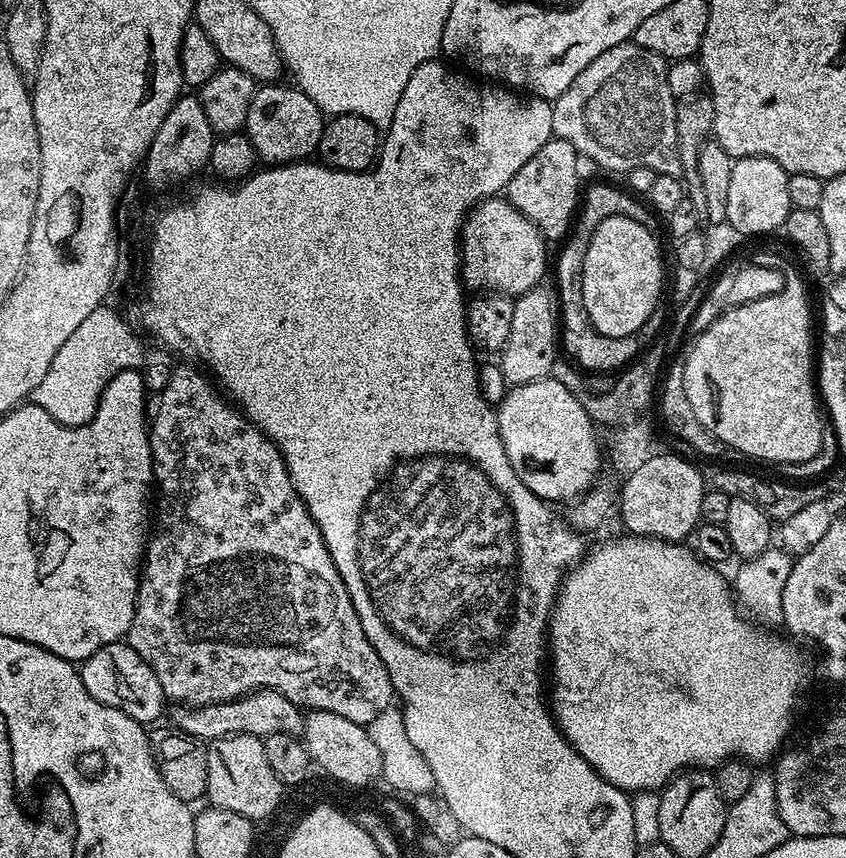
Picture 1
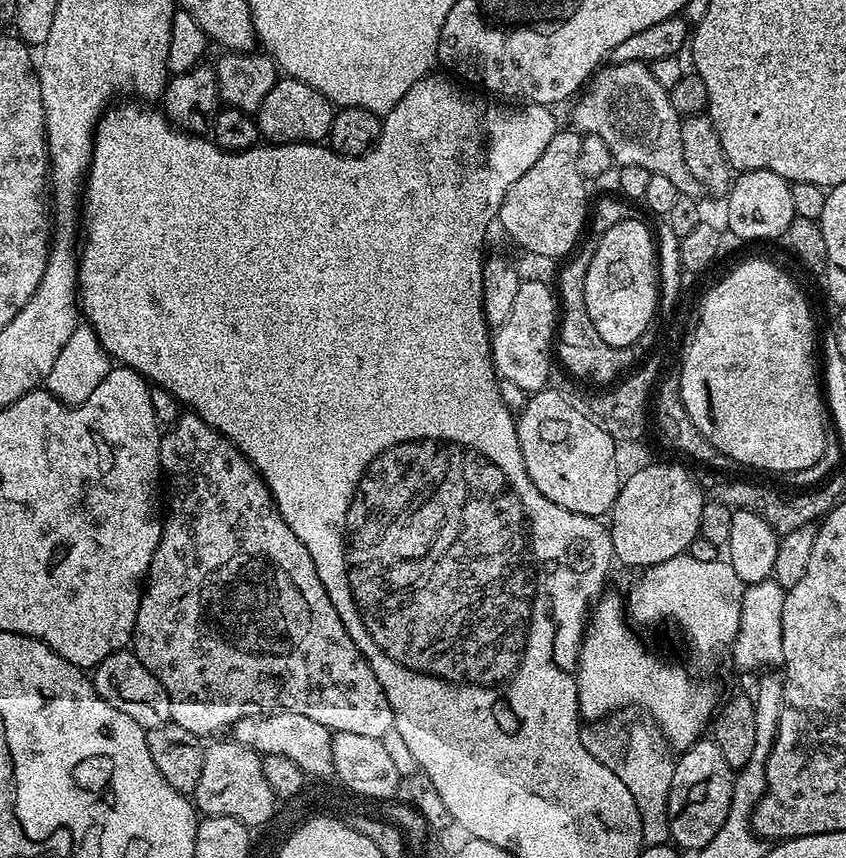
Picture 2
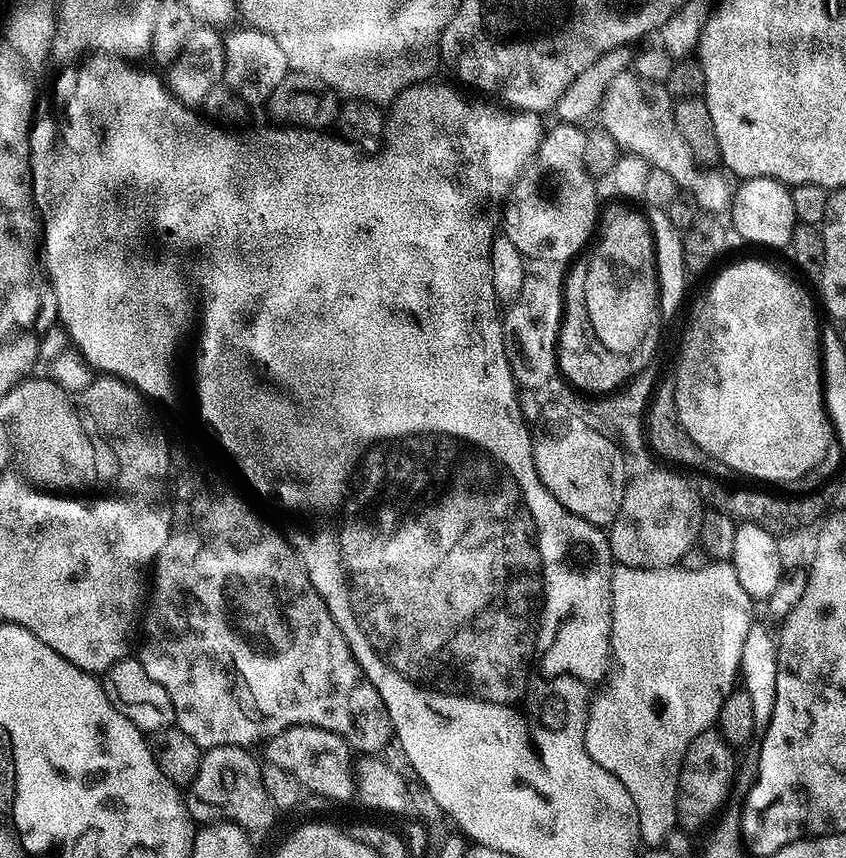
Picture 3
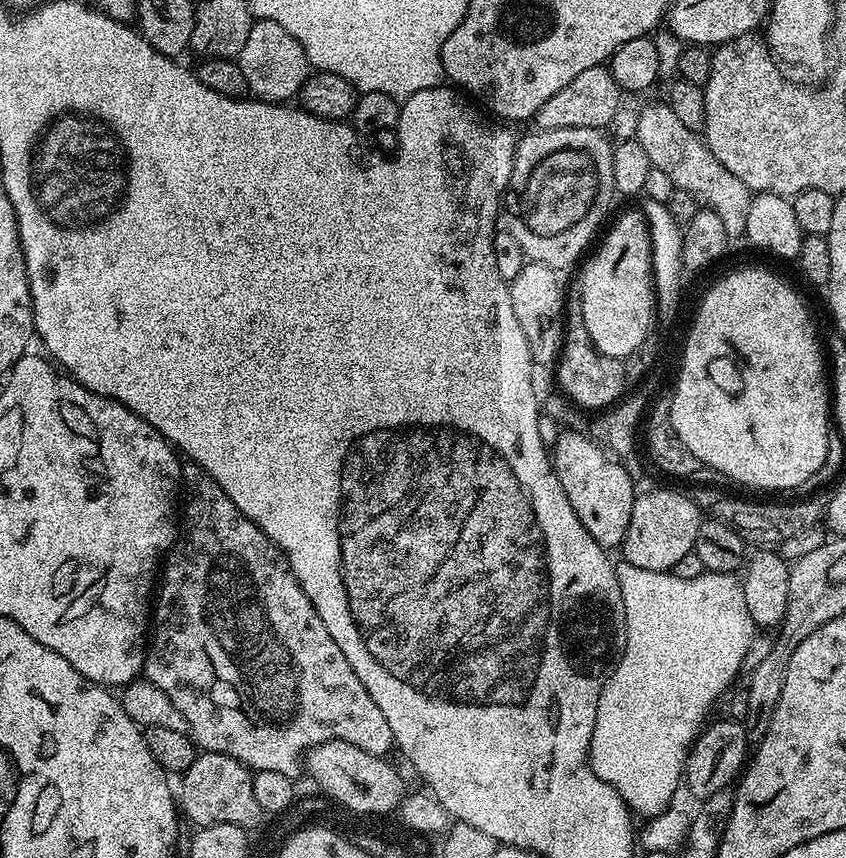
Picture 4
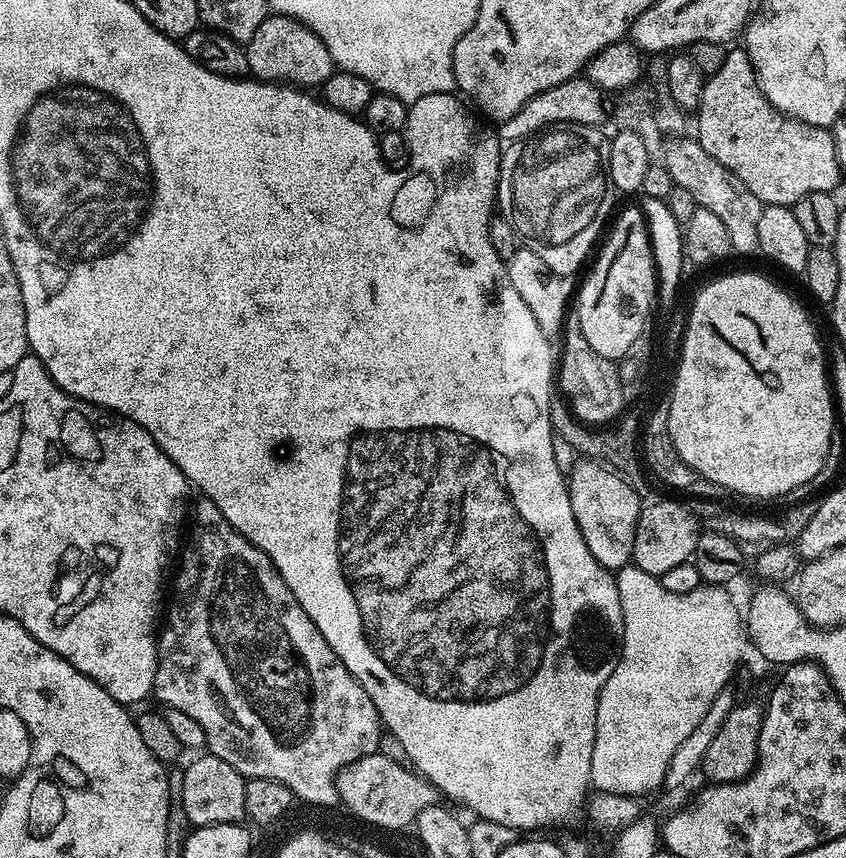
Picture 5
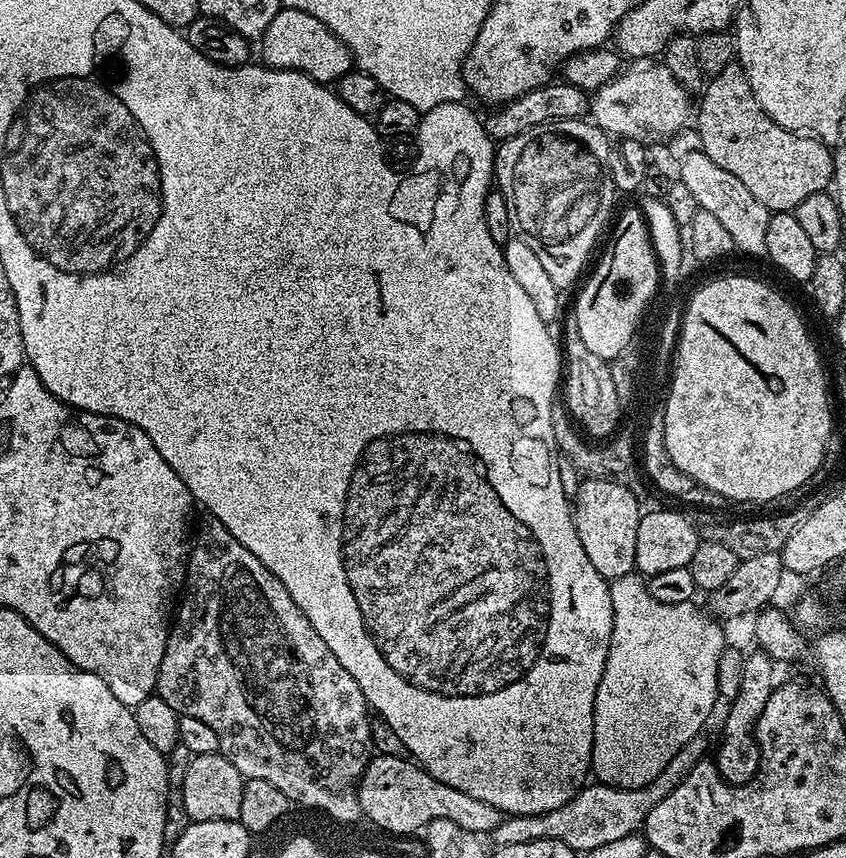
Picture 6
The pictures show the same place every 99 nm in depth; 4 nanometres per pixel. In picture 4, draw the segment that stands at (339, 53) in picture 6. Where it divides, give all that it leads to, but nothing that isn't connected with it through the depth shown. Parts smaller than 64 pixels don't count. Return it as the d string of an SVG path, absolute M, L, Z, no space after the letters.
M256 20L253 23L250 38L246 38L246 46L242 46L238 63L248 83L249 93L257 100L267 100L269 104L291 101L291 96L293 99L299 93L310 75L310 65L298 38L278 26L278 22L269 20Z

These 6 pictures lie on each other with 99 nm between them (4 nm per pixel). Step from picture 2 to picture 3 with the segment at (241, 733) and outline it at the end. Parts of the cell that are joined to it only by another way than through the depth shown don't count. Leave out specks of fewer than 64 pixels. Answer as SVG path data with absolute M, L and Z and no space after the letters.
M296 726L288 728L282 734L273 736L267 743L266 749L272 753L275 765L279 765L282 770L290 770L290 774L298 778L298 782L311 785L319 792L327 793L329 796L343 797L348 796L352 790L351 773L349 772L349 761L354 756L353 750L348 750L344 744L337 739L338 734L330 730L322 730L314 726Z

